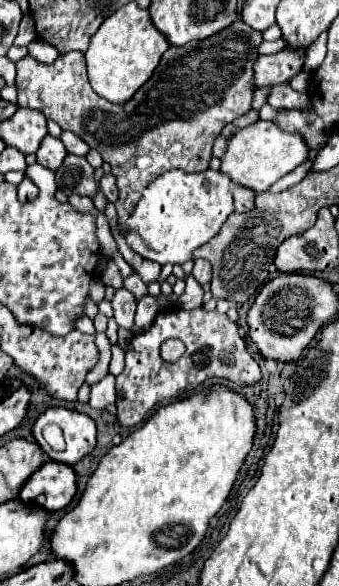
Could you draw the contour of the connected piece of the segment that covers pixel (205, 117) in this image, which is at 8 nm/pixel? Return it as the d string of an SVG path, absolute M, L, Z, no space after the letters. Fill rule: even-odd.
M234 21L230 27L214 33L212 37L190 41L188 45L176 47L172 45L164 55L154 75L144 83L136 95L126 103L110 103L100 97L88 81L84 53L68 51L60 55L54 63L46 65L36 61L34 57L24 57L16 63L16 87L18 87L18 107L32 107L44 111L44 115L56 121L62 129L74 131L80 135L92 149L98 149L102 159L112 165L112 175L118 181L118 225L120 233L126 235L126 221L132 215L132 209L138 205L142 191L168 169L184 169L188 173L204 171L210 167L212 145L222 129L234 119L242 117L250 111L254 99L254 63L258 59L258 47L262 45L262 33L244 25L242 21Z

